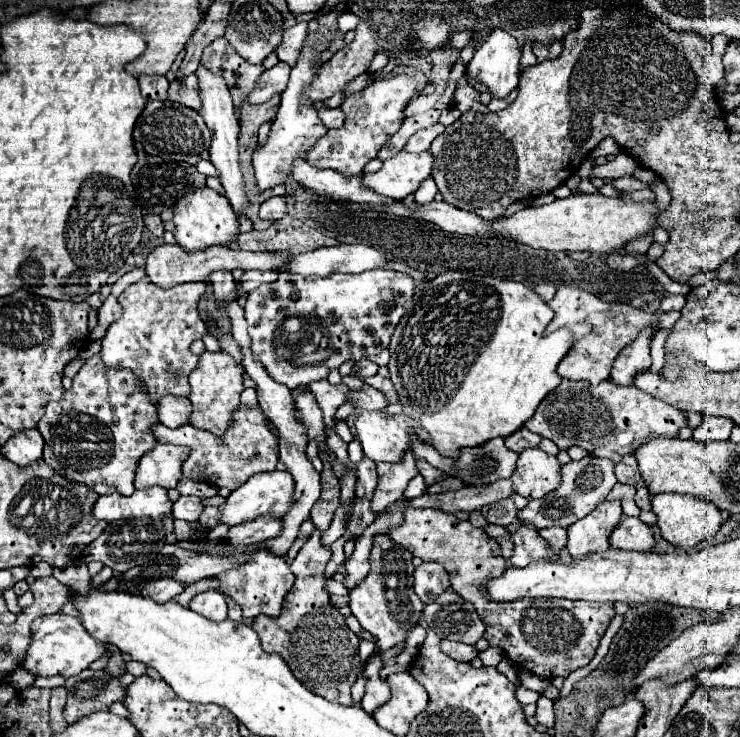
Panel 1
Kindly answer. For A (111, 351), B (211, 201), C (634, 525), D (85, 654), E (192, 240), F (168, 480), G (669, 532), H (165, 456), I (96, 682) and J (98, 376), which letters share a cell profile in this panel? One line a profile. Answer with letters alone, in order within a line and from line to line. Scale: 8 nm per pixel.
A
B E
C
D
F H
G
I
J

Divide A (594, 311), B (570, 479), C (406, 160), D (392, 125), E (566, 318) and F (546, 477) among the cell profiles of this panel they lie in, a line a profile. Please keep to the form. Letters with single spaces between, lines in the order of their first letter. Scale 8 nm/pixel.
A E
B
C
D
F

